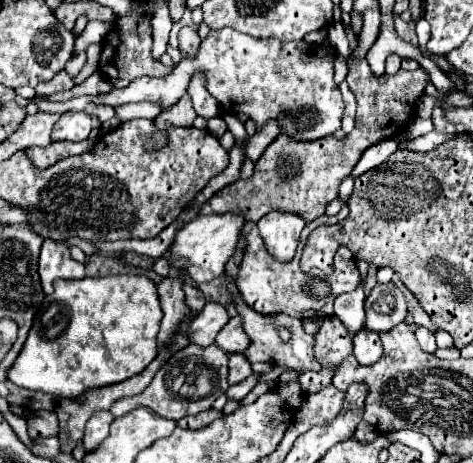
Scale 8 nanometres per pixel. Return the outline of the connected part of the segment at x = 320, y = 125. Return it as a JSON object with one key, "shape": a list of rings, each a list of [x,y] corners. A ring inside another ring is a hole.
{"shape":[[[212,30],[200,44],[194,62],[180,62],[166,78],[136,78],[122,90],[108,94],[81,96],[68,101],[53,102],[47,98],[36,99],[40,111],[58,113],[83,111],[90,102],[120,106],[128,102],[156,102],[160,108],[174,106],[188,90],[190,78],[202,72],[206,90],[218,100],[222,112],[244,112],[262,128],[270,118],[282,122],[282,132],[296,140],[316,140],[334,134],[340,128],[344,102],[334,82],[334,56],[328,46],[310,46],[302,42],[282,42],[278,38],[252,38],[236,30]]]}

